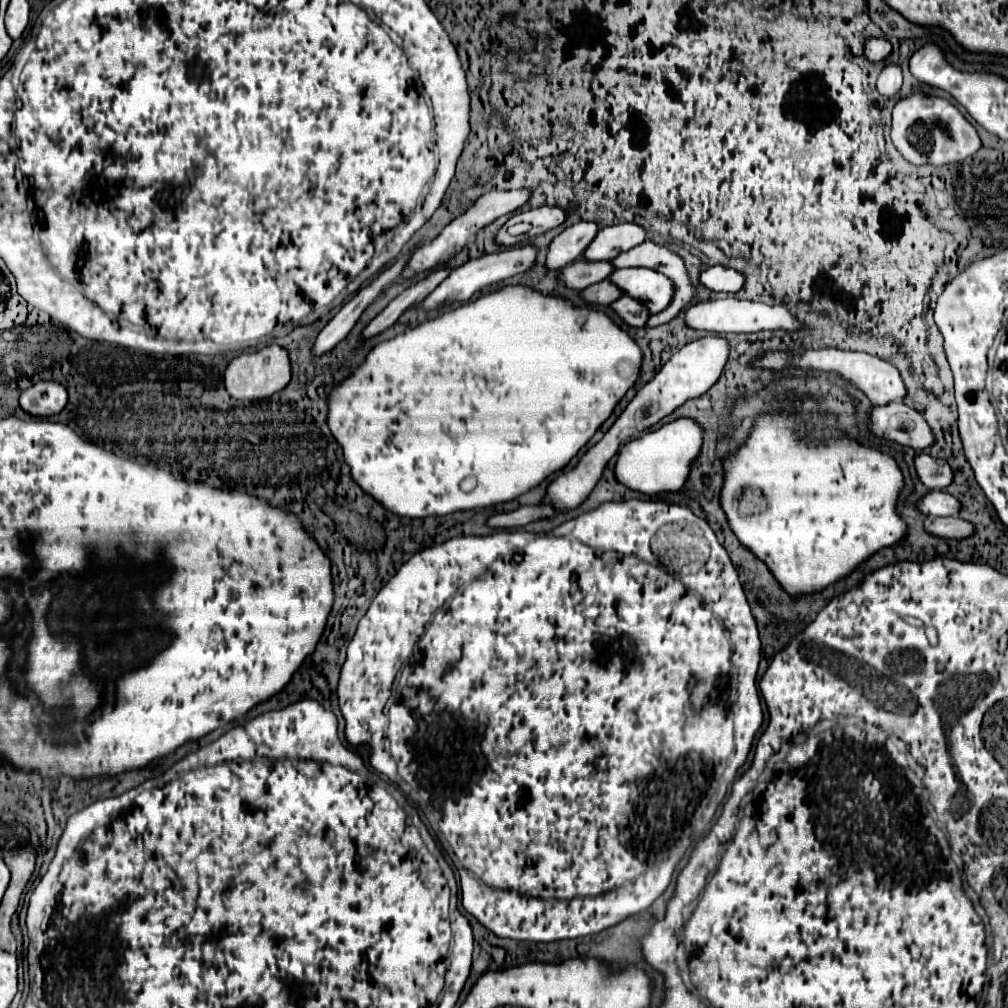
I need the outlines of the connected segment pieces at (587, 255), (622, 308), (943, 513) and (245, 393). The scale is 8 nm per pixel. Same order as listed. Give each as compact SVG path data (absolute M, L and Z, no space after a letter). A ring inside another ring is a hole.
M632 223L602 227L582 257L586 261L612 261L616 255L640 245L644 239L646 231Z
M622 295L618 301L614 301L612 305L612 311L626 323L626 325L630 325L630 327L644 327L644 323L646 323L646 319L648 319L648 309L640 303L640 301L636 301L636 299L632 299L632 297L626 297L626 295Z
M928 491L928 495L924 495L918 501L918 509L928 517L948 517L948 515L958 515L960 503L950 493Z
M270 345L270 347L264 347L264 349L256 351L256 353L244 353L244 355L236 357L236 359L232 359L228 363L228 367L226 367L226 373L224 373L226 391L238 401L268 399L270 395L282 391L288 383L290 383L288 353L278 345Z

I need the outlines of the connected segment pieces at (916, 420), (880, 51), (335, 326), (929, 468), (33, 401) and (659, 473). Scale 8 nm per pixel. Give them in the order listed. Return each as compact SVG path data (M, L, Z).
M888 403L882 407L874 405L868 417L868 431L874 437L896 441L916 451L934 443L928 423L918 415L918 411L904 403Z
M882 37L880 39L868 39L864 53L866 53L866 59L870 63L884 63L892 53L892 45L888 43L888 39L882 39Z
M400 257L392 267L388 267L384 273L380 273L370 285L362 287L330 321L328 325L318 333L314 345L312 345L312 355L314 357L322 357L326 353L330 353L354 327L354 323L358 321L358 317L364 313L364 309L382 293L384 287L388 287L394 279L398 279L398 275L402 273L404 265L406 265L408 257Z
M918 453L914 457L914 467L920 481L928 489L946 489L952 483L952 469L944 459L930 457L928 453Z
M40 381L26 389L20 397L20 407L34 417L58 415L68 403L66 387L56 381Z
M690 417L674 419L656 431L644 433L638 439L622 443L614 465L614 477L624 487L644 495L680 491L686 485L686 475L690 475L694 459L698 459L702 451L702 443L704 429L694 419Z

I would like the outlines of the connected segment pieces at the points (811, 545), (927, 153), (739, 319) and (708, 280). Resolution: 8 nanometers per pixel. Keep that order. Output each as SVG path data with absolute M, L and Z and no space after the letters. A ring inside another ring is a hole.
M782 411L758 413L750 439L736 455L726 457L726 481L722 489L722 509L728 517L738 541L746 545L756 557L766 561L774 577L790 595L820 591L840 577L846 577L854 567L866 561L882 547L894 545L904 537L906 525L896 515L896 499L902 491L904 477L896 461L885 452L854 441L834 437L826 445L818 441L806 445L798 439L796 417L786 417ZM746 489L760 491L766 507L752 515L740 513L740 497Z
M914 93L908 99L900 99L892 111L890 139L900 155L912 165L934 165L946 167L950 163L960 163L966 157L974 155L982 141L976 127L946 99L926 97Z
M734 297L726 299L708 299L708 301L698 301L692 303L686 309L684 323L690 329L696 331L708 331L708 333L754 333L754 331L764 331L764 329L786 329L786 331L796 331L802 329L802 325L788 313L786 307L782 305L764 305L764 303L754 303L754 301L742 301Z
M714 265L714 267L706 267L700 271L700 283L704 287L708 287L710 291L726 291L726 293L736 293L740 291L744 277L728 267L722 265Z

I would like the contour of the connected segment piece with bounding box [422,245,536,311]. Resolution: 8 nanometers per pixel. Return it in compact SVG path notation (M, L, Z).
M526 245L526 247L514 247L514 249L506 249L500 253L492 253L492 255L484 255L480 259L470 259L468 263L456 267L450 271L450 275L422 301L422 309L424 311L436 311L442 305L450 305L450 303L464 303L468 301L474 293L510 279L512 275L524 273L526 269L530 269L536 261L536 247L534 245Z

